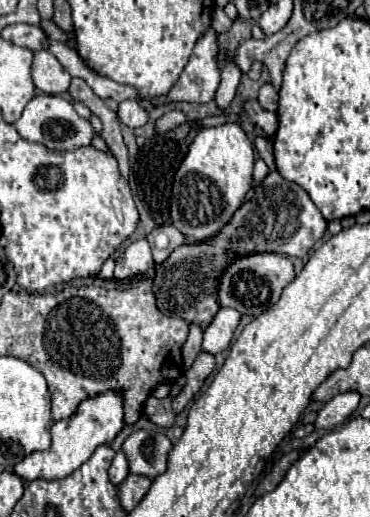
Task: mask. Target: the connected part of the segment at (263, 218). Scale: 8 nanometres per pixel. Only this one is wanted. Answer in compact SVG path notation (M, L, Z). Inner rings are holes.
M269 172L265 180L255 186L253 198L247 200L215 236L207 242L185 242L177 246L163 264L155 266L153 296L157 300L157 308L165 316L177 316L187 324L197 324L205 330L221 308L217 306L221 274L235 258L259 252L305 256L313 244L321 240L325 230L327 222L311 202L309 194L295 182L281 178L279 172Z

